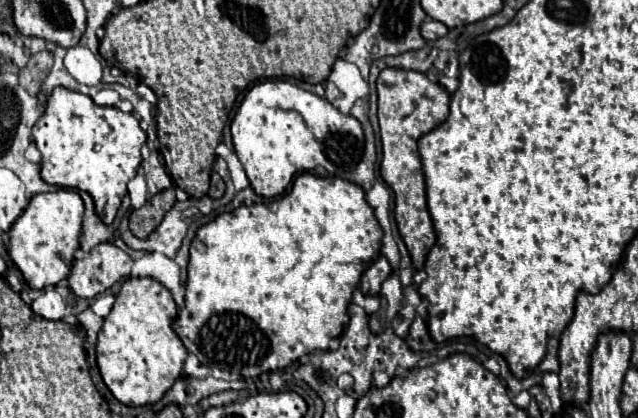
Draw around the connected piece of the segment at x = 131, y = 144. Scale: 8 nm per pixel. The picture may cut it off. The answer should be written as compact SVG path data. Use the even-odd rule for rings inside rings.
M54 88L52 96L48 98L44 114L32 128L32 140L42 154L42 162L40 162L42 180L48 184L88 192L94 200L96 216L104 224L112 224L112 220L122 204L122 198L126 194L126 184L136 176L140 162L142 162L140 148L146 142L146 132L140 128L138 118L134 114L126 114L118 108L96 106L90 96L84 96L80 92L72 92L66 88Z

